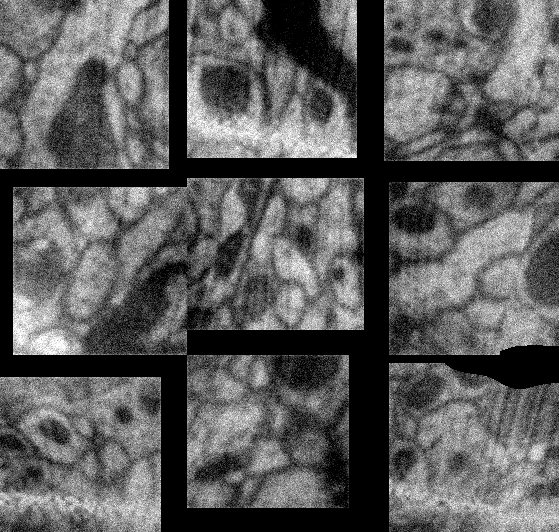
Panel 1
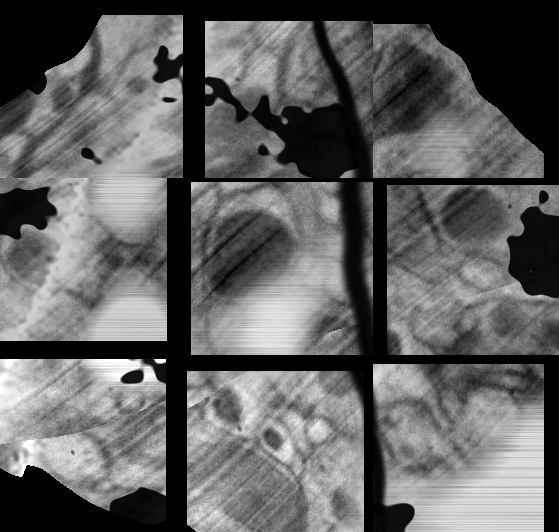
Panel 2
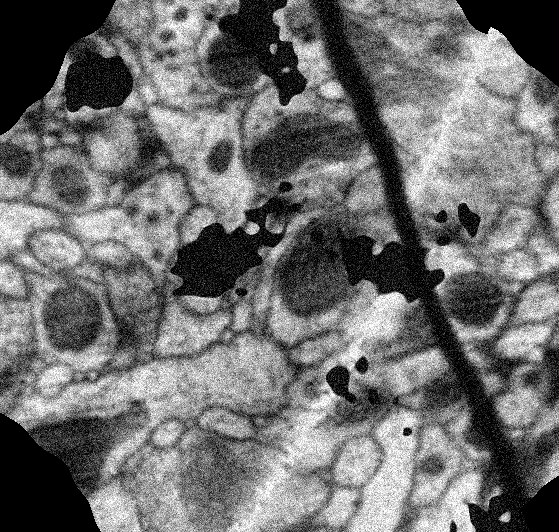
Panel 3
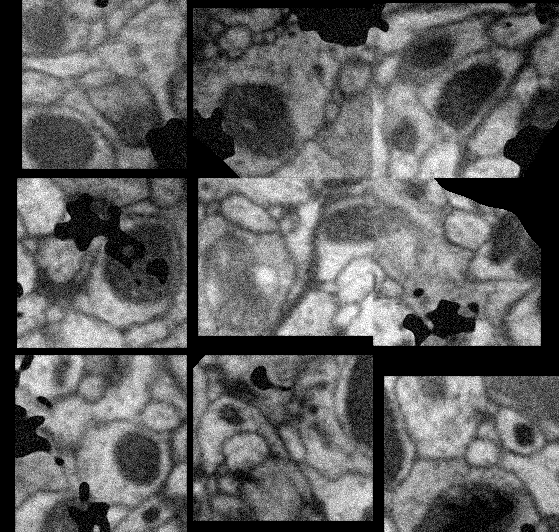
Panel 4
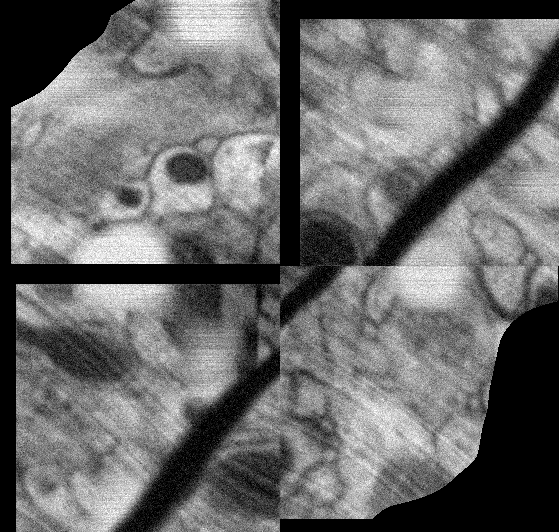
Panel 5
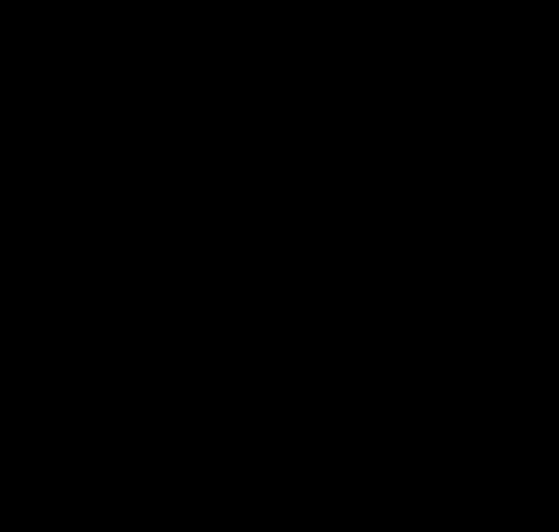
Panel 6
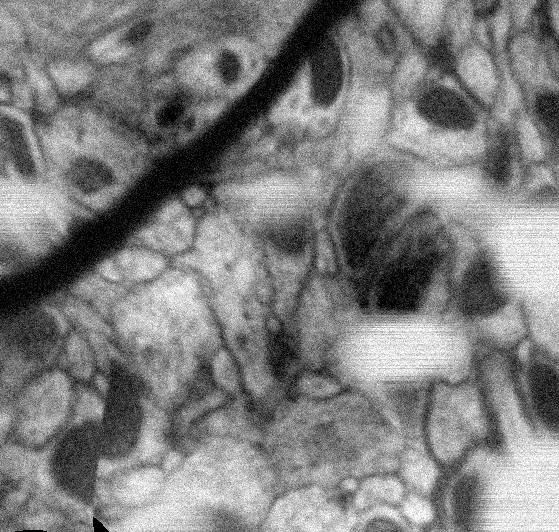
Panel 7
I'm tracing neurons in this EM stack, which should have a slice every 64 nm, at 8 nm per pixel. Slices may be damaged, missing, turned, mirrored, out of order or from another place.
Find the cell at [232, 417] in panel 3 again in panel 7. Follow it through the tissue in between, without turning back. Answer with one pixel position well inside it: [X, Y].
[319, 387]

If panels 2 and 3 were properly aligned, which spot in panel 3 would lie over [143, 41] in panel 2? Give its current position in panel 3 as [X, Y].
[424, 514]

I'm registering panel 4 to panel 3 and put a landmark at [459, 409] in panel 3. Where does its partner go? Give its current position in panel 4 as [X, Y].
[432, 79]

